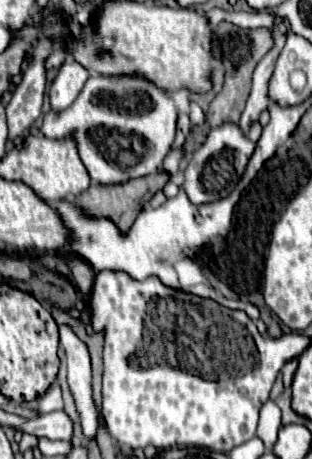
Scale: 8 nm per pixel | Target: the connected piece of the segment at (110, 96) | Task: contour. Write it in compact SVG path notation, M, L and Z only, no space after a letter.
M94 76L88 78L86 86L82 88L80 96L74 100L74 104L58 114L48 112L44 114L44 122L40 126L40 132L46 138L64 138L74 136L78 142L80 158L90 174L90 178L98 184L124 184L132 178L148 176L158 172L162 160L172 148L174 134L176 134L176 106L174 102L158 90L152 82L138 78L138 76L120 76L120 78L102 78Z

